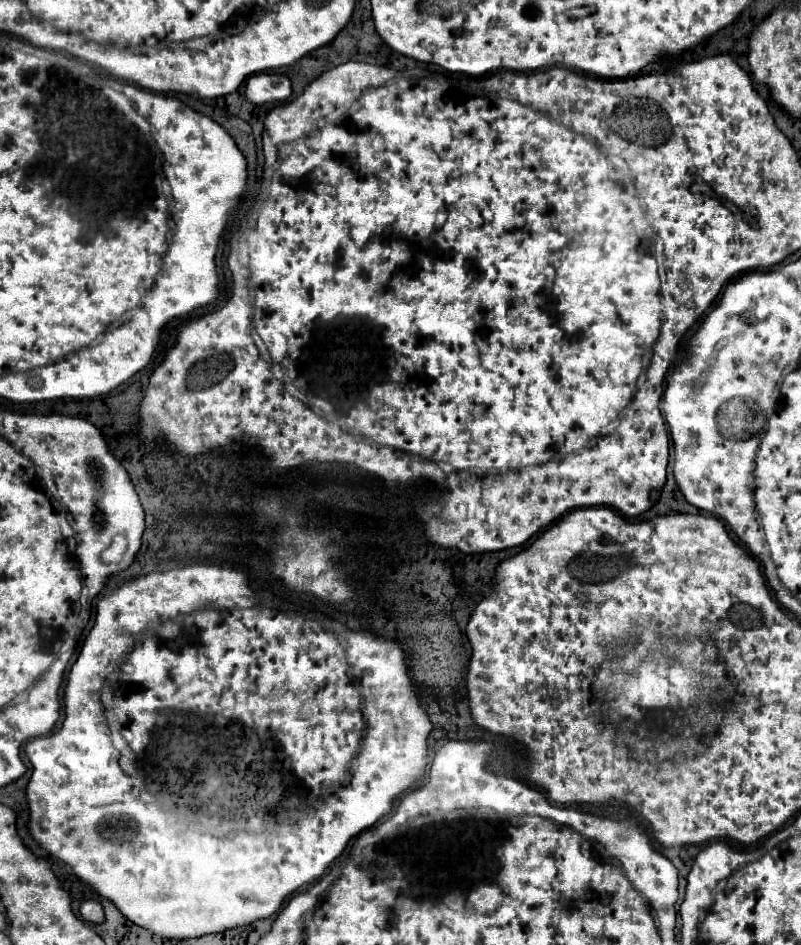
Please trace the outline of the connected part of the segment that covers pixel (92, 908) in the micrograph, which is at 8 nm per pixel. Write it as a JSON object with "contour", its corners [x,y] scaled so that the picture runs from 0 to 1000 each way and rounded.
{"contour":[[[106,952],[106,954],[101,957],[99,965],[101,965],[101,971],[104,971],[106,976],[114,976],[114,978],[129,976],[129,961],[126,961],[126,957],[119,954],[119,952]]]}

